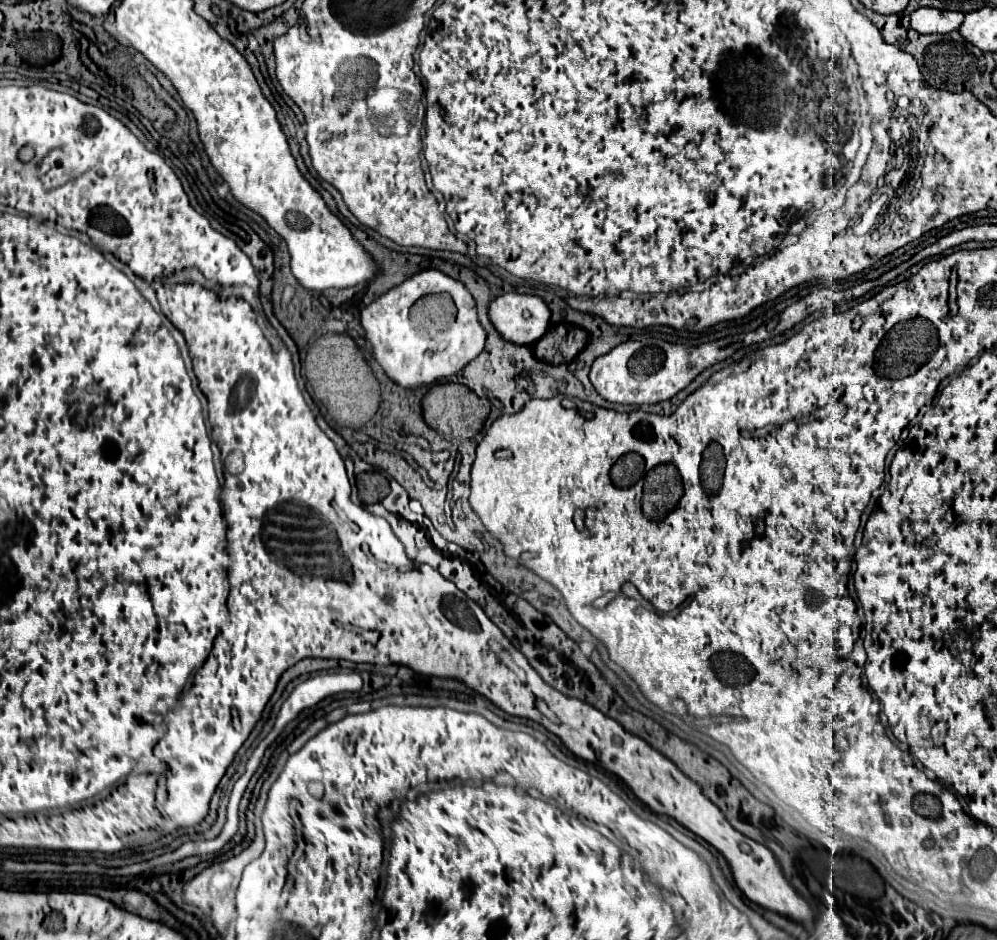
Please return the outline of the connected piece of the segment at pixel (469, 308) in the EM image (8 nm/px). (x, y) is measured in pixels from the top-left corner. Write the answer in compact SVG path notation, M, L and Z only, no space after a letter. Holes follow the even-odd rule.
M437 269L421 271L403 281L401 285L393 287L391 291L383 293L381 297L377 297L371 305L367 305L361 311L361 325L367 333L369 343L373 345L375 359L385 369L385 373L401 387L431 385L441 377L449 377L461 371L469 361L473 361L483 351L487 339L487 333L477 319L477 305L469 289L461 281L455 281L453 277ZM441 291L447 291L457 305L457 321L453 323L453 337L437 337L437 339L417 337L417 331L411 327L409 321L409 309L413 307L413 301L417 301L425 293L441 293Z

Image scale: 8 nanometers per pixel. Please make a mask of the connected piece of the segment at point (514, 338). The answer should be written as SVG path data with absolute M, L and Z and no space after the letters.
M505 293L491 301L489 319L495 329L511 343L533 345L549 327L551 311L537 295Z

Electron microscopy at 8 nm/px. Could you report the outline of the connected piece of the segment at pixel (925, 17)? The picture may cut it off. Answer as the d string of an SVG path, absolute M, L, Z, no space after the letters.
M921 7L911 15L911 27L917 33L951 33L963 23L961 11L941 11L933 7Z

